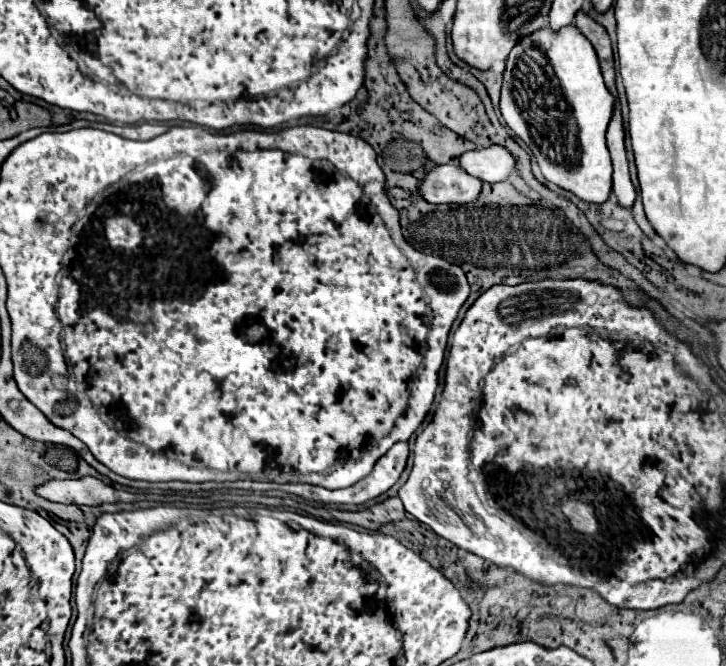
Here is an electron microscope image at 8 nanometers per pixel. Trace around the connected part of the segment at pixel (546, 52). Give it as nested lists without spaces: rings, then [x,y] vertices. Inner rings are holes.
[[[575,25],[561,29],[561,33],[553,33],[553,29],[543,27],[537,33],[525,37],[525,41],[519,41],[507,57],[499,101],[499,109],[507,127],[529,145],[547,181],[589,203],[603,203],[611,193],[613,167],[605,145],[605,131],[613,113],[613,103],[615,97],[603,83],[593,45],[589,45],[589,41],[577,33]]]

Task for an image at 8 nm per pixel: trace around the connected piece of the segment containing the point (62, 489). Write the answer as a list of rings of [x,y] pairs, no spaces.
[[[81,477],[71,481],[47,481],[37,487],[37,495],[49,501],[75,505],[103,505],[117,501],[131,503],[131,493],[117,491],[95,477]]]

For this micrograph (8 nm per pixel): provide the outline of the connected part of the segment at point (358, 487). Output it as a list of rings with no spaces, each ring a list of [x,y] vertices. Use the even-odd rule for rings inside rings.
[[[397,443],[393,445],[393,449],[389,449],[389,453],[385,453],[381,457],[381,461],[375,463],[375,469],[371,471],[371,475],[367,475],[365,479],[361,479],[359,483],[347,487],[347,489],[337,489],[337,491],[331,491],[331,489],[323,489],[323,487],[317,487],[317,485],[305,485],[305,483],[287,483],[287,485],[279,485],[279,483],[265,483],[265,481],[251,481],[251,491],[271,491],[271,489],[279,489],[279,491],[285,491],[285,493],[291,493],[291,495],[297,495],[297,497],[303,497],[307,501],[317,501],[317,503],[325,503],[325,505],[333,505],[333,503],[339,503],[339,505],[363,505],[367,501],[373,501],[375,497],[383,495],[385,491],[389,491],[397,479],[401,477],[403,469],[405,469],[405,463],[407,463],[407,455],[409,455],[409,449],[407,449],[407,443]]]

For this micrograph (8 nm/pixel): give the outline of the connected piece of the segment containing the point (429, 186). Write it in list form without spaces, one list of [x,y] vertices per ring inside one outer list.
[[[439,165],[421,179],[419,191],[429,203],[465,205],[481,195],[481,187],[483,181],[469,177],[459,165]]]

